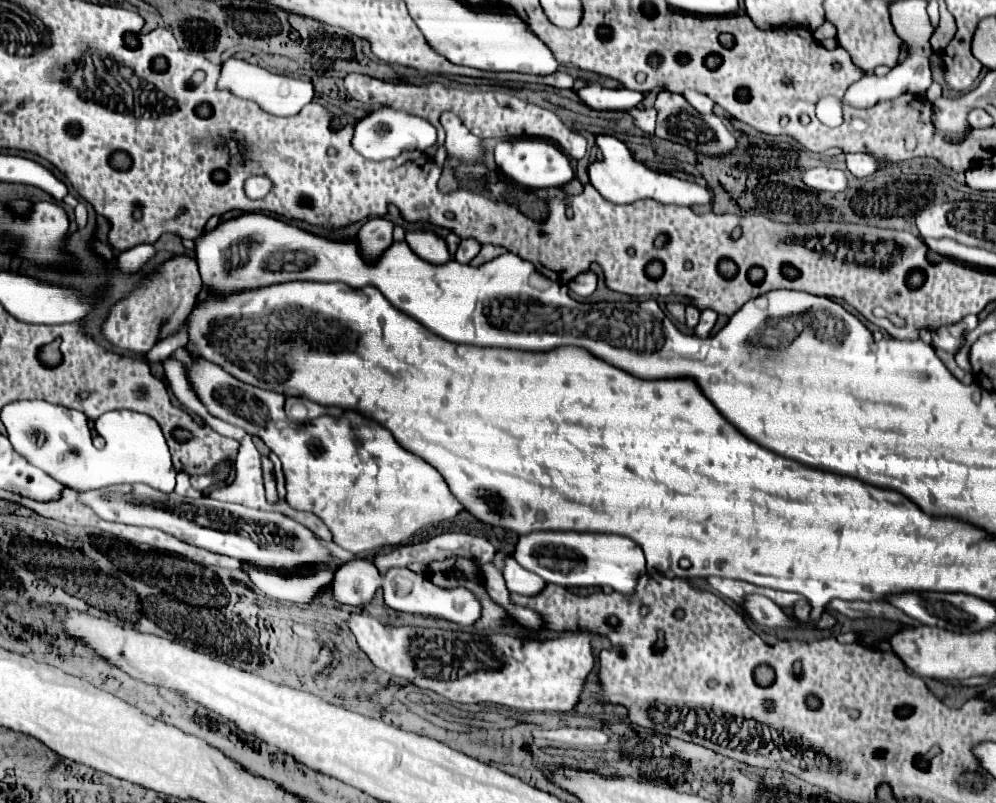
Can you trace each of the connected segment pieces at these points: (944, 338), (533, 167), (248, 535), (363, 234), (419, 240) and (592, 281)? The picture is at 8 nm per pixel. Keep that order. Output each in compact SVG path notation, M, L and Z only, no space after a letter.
M975 314L965 316L961 322L951 324L951 326L941 326L937 330L933 330L933 346L935 348L943 348L951 354L955 354L961 346L963 346L963 336L965 332L969 332L971 328L975 328L979 324L979 318Z
M515 138L501 140L495 146L495 162L505 176L527 188L557 188L575 176L571 158L553 142L543 138Z
M117 484L105 486L101 490L83 490L77 492L77 498L81 498L81 502L85 502L85 506L89 506L103 520L159 528L187 544L233 556L243 564L255 568L295 570L317 562L327 562L327 550L323 550L313 534L299 522L279 512L253 510L241 504L221 502L213 498L189 500L187 504L187 498L179 496L177 492L165 494L145 484Z
M369 218L363 228L359 230L359 248L367 262L373 262L379 258L383 248L387 248L393 242L393 222L387 218Z
M425 228L411 230L411 232L407 232L405 240L411 246L411 250L415 254L419 254L427 262L443 264L443 262L447 262L451 258L449 250L447 250L447 244L445 244L445 238L441 238L433 230L425 230Z
M585 270L585 272L581 272L577 278L573 278L569 282L569 288L579 296L589 296L597 288L597 274L593 270Z

